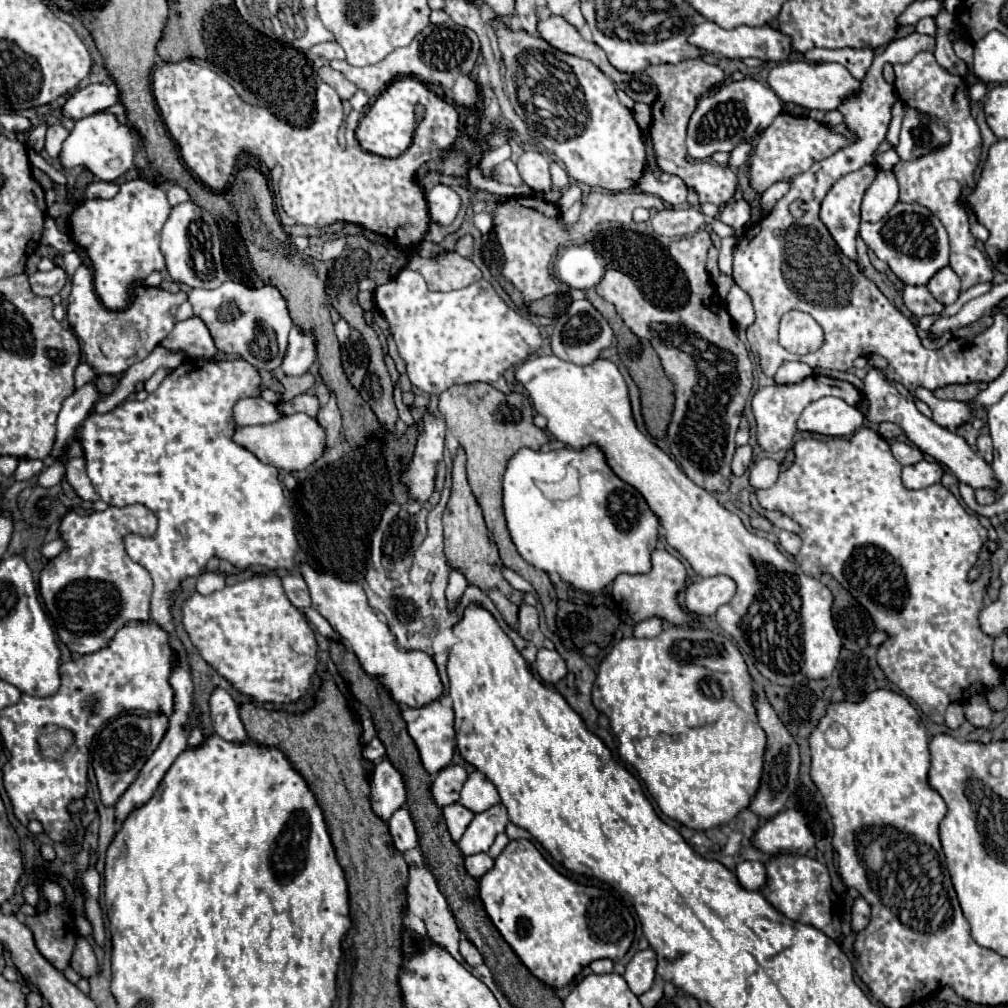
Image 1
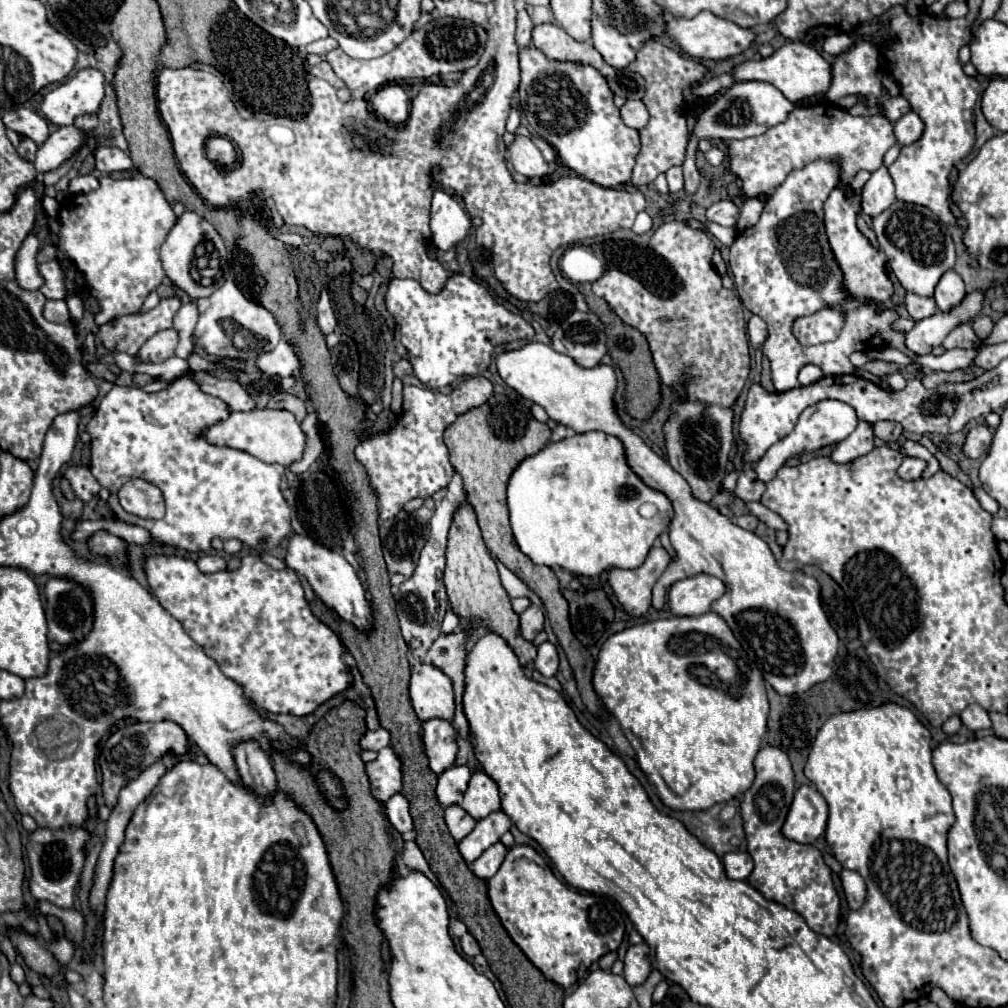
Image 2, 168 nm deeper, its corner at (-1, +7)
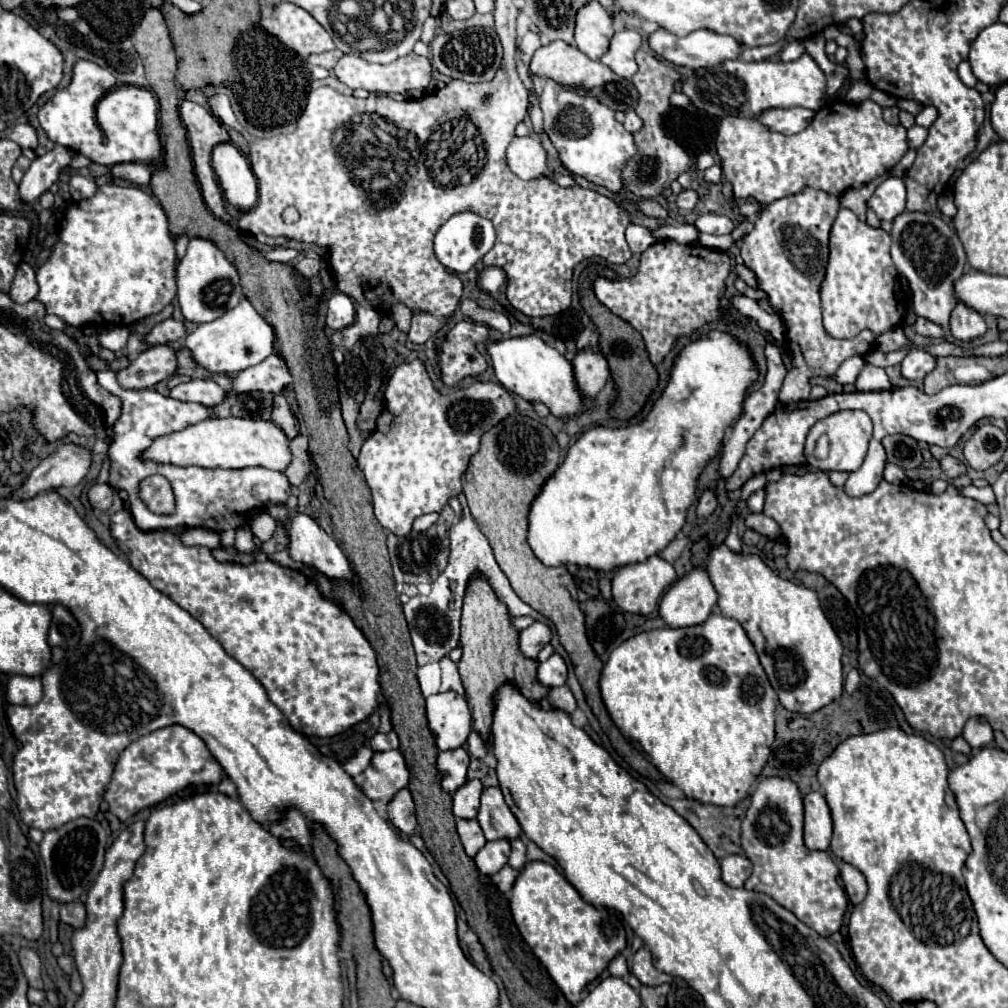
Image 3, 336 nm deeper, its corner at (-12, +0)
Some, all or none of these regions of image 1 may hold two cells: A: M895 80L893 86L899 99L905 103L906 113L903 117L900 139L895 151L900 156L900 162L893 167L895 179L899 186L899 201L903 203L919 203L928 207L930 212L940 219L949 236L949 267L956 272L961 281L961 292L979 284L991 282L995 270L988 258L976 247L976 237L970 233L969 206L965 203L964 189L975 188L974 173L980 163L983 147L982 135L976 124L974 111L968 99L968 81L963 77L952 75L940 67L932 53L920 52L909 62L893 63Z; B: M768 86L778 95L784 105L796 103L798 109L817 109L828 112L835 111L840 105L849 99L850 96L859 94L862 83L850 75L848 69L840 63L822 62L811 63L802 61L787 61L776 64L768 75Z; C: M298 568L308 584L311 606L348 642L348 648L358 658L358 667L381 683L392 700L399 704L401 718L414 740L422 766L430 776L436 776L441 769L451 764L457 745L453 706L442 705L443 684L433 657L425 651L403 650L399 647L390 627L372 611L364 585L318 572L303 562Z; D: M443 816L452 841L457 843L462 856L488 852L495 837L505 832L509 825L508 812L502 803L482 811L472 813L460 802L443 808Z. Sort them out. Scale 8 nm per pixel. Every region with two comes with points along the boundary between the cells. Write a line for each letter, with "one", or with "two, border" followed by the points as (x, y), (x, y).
A: two, border (907, 106), (938, 117), (949, 132), (950, 140), (944, 146), (917, 158), (900, 160)
B: one
C: two, border (441, 698), (433, 698), (420, 706), (399, 704)
D: two, border (475, 813), (459, 838), (458, 843)

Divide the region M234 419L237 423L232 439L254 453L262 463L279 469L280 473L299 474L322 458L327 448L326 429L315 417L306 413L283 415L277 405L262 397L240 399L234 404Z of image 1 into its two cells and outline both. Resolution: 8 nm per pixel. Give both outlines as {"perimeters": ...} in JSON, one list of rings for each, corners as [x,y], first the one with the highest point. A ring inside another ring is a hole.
{"perimeters":[[[[262,397],[240,399],[234,404],[234,419],[237,426],[267,425],[283,417],[277,405]]],[[[306,413],[283,415],[280,420],[267,425],[237,426],[232,437],[242,447],[254,453],[262,463],[267,463],[279,469],[280,473],[299,474],[306,472],[309,466],[322,458],[327,448],[326,429],[318,423],[315,417]]]]}

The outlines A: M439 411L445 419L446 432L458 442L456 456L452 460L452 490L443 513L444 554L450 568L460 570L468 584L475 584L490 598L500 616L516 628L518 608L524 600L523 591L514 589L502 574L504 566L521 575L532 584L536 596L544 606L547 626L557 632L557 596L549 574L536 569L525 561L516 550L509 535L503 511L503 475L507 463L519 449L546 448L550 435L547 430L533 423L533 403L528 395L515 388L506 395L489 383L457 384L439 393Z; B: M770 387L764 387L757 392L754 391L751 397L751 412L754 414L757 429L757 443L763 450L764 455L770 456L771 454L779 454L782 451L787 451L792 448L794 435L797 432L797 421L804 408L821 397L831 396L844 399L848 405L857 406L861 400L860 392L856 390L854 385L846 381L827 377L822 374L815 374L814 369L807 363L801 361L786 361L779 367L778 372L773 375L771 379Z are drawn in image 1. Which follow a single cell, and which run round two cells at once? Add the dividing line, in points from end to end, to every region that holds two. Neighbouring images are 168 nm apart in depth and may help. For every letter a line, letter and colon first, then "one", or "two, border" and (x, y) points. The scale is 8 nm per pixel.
A: two, border (459, 444), (466, 456), (466, 478), (469, 487), (477, 499), (499, 559), (504, 565)
B: two, border (813, 374), (809, 374), (793, 383), (772, 382)

